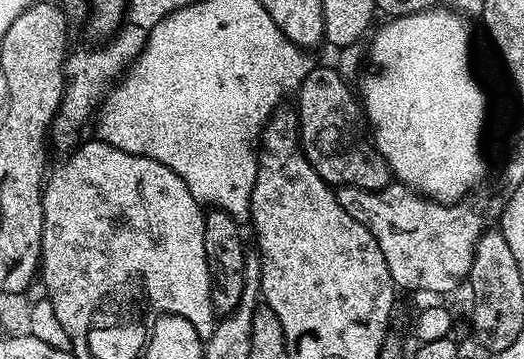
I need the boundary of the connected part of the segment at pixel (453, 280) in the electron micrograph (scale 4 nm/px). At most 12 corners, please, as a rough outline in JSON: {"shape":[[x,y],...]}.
{"shape":[[339,186],[395,288],[467,282],[480,200]]}

